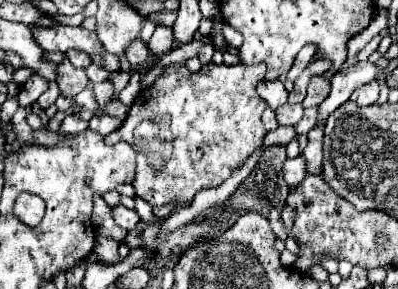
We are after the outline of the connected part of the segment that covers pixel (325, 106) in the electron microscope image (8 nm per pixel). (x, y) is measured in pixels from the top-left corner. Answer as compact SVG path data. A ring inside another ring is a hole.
M358 62L346 70L336 72L336 76L332 78L332 90L328 94L328 98L318 106L318 122L316 126L324 126L326 118L344 102L350 100L350 94L360 88L362 84L368 84L370 80L376 80L378 68L370 62Z

